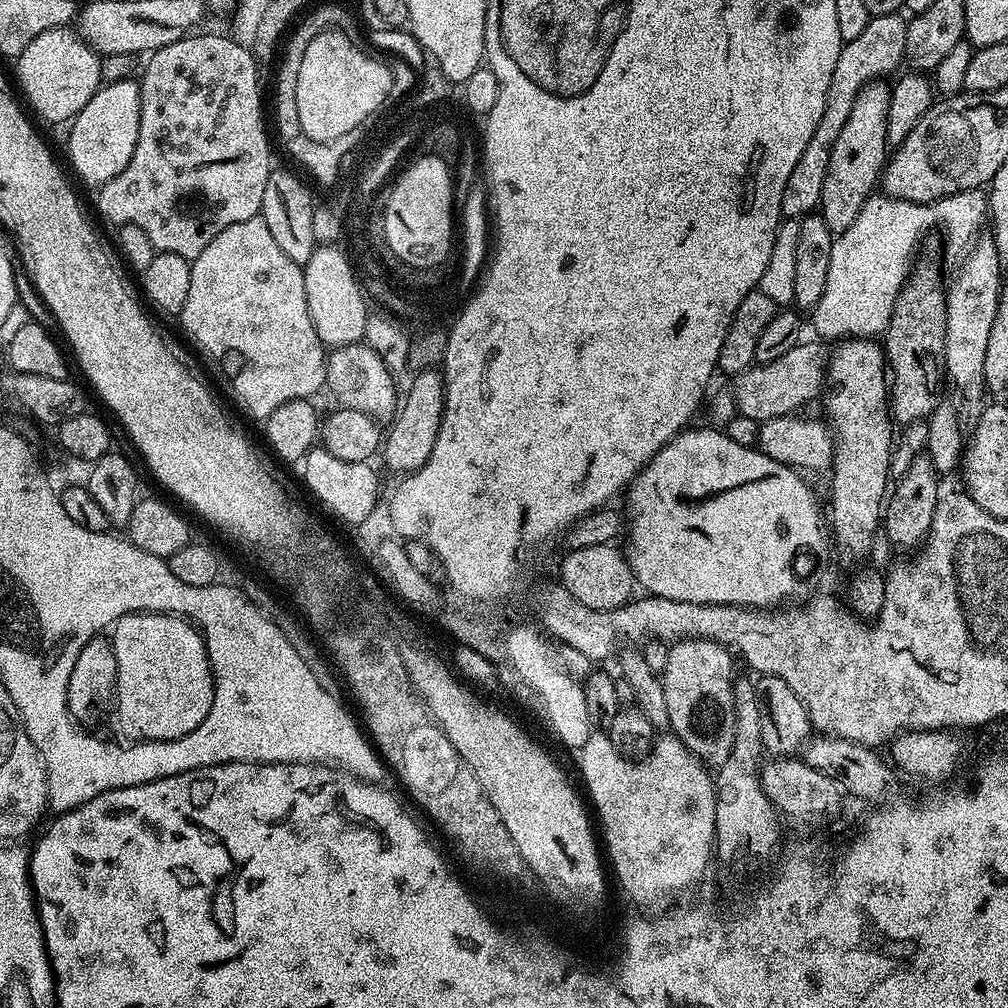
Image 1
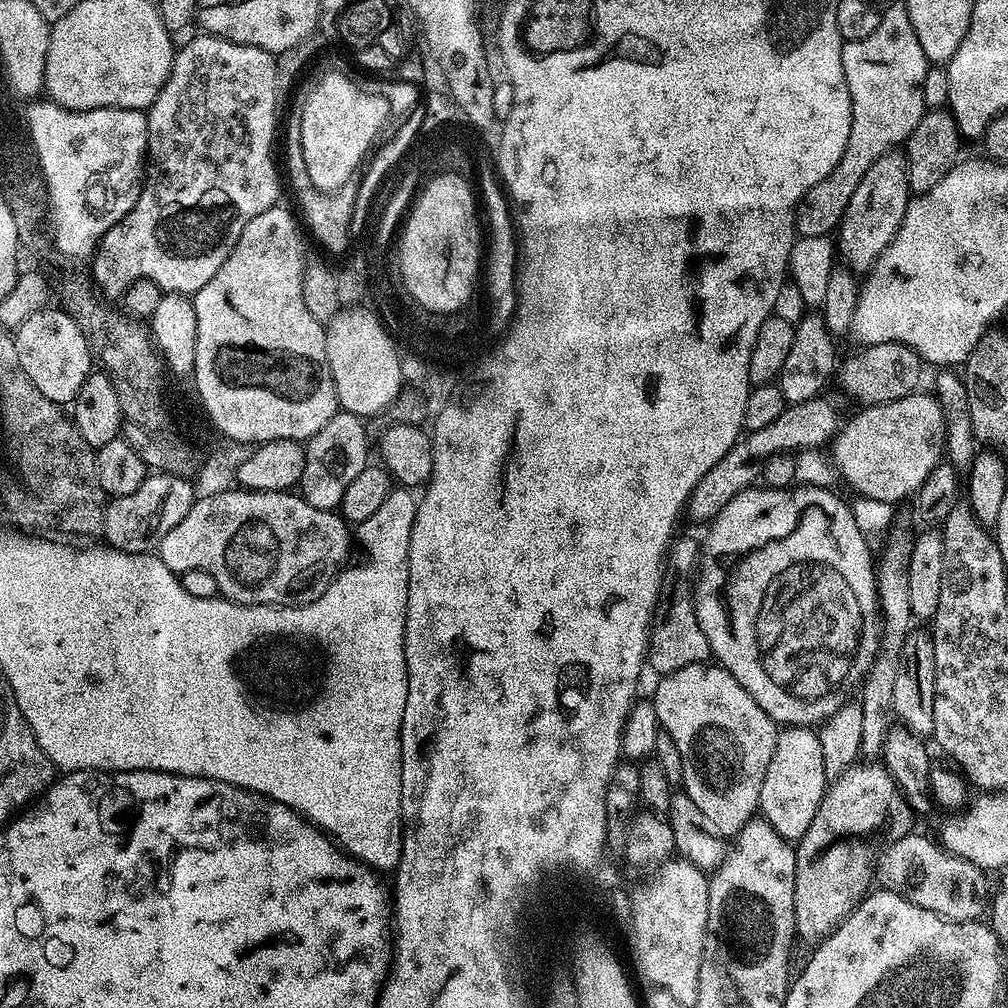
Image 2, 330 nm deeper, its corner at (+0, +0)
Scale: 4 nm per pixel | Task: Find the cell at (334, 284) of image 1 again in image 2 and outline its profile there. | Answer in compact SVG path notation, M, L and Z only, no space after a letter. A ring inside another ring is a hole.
M348 306L340 311L329 324L324 333L326 338L326 358L330 362L330 374L334 378L334 390L339 407L355 416L369 418L383 413L394 402L394 398L402 390L400 375L401 353L396 353L397 341L390 335L381 317L374 311L367 312L364 306Z

